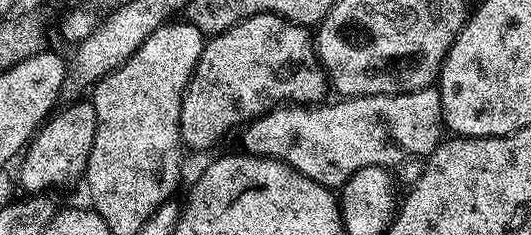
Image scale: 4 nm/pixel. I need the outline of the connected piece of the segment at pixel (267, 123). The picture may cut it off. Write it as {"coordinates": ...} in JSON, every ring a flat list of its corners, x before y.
{"coordinates":[[437,87,422,88,418,92,401,92,395,96,342,98,337,102,339,104,322,102,317,106,279,106,270,109,269,112,264,112,249,121,241,129,242,144,246,147,243,149,252,156,266,156,270,160,284,162,300,174,312,178,312,182,322,184,331,190,338,190,349,176,356,174,356,170,389,169,390,164,400,163,405,156,425,158,443,139,442,103,438,97]]}

